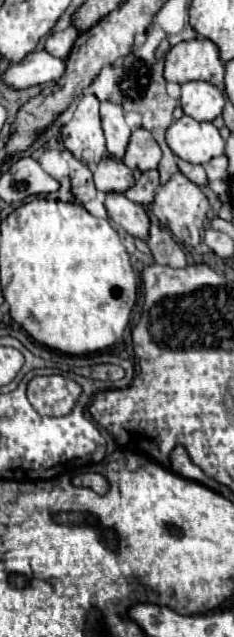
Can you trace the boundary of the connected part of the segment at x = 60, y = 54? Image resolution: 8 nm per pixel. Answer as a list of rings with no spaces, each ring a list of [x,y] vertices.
[[[71,24],[69,28],[65,28],[63,32],[53,32],[53,34],[47,36],[45,50],[51,52],[51,54],[57,56],[57,58],[65,58],[65,56],[69,54],[71,46],[73,46],[77,34],[79,34],[79,30],[77,30],[73,24]]]

